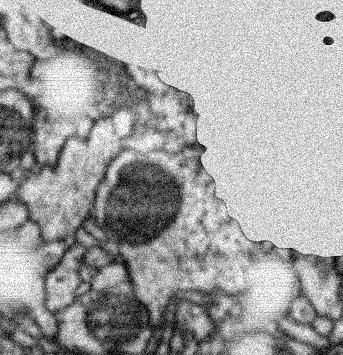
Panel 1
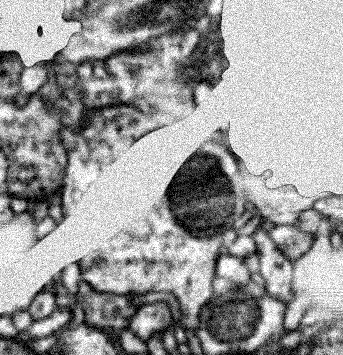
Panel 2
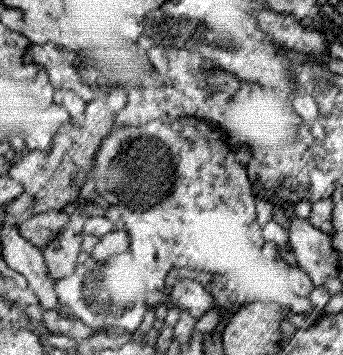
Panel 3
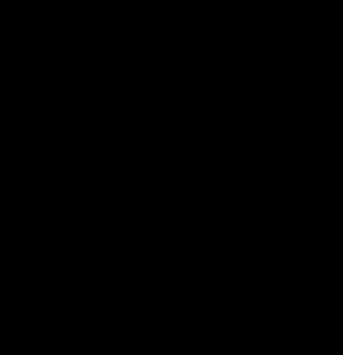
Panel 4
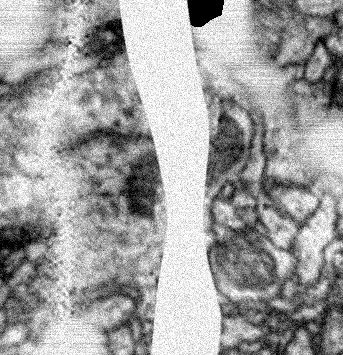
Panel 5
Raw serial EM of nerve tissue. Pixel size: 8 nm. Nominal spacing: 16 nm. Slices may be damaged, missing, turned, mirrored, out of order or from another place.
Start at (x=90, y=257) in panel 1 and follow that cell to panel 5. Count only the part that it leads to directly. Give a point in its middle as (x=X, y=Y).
(x=241, y=199)

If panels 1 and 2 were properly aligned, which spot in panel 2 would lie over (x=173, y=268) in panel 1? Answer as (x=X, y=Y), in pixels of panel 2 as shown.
(x=175, y=269)

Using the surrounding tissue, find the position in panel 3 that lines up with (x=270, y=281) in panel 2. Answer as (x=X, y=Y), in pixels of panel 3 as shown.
(x=68, y=261)

